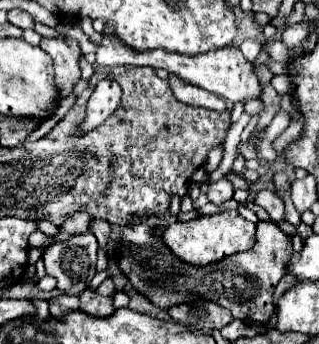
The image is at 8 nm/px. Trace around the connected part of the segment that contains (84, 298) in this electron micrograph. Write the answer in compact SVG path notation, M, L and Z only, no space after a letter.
M85 289L81 295L81 305L79 309L83 313L89 313L93 317L111 317L115 313L115 307L113 307L113 299L111 297L101 297L97 295L95 291L91 289Z

